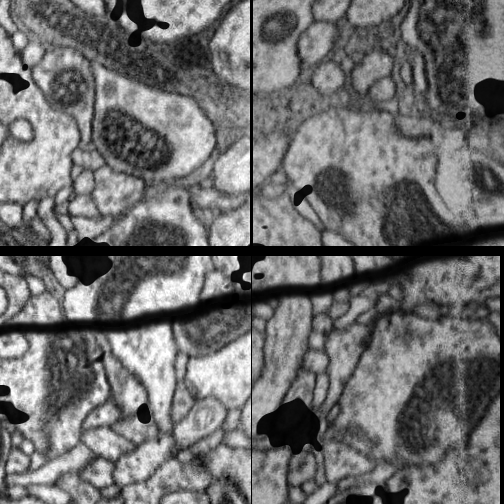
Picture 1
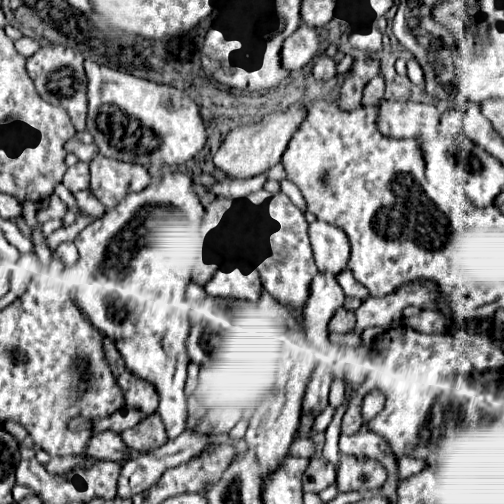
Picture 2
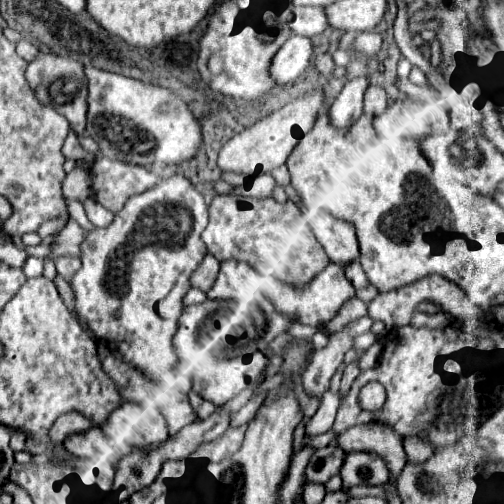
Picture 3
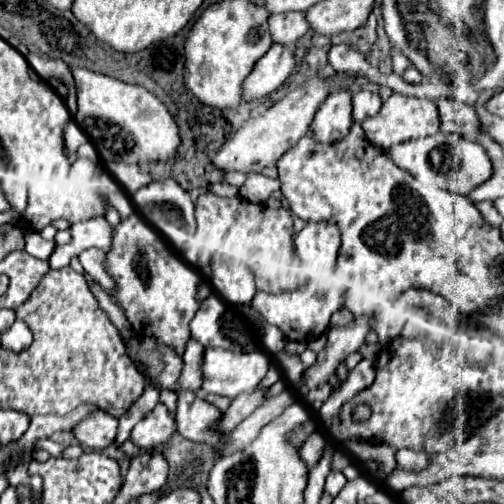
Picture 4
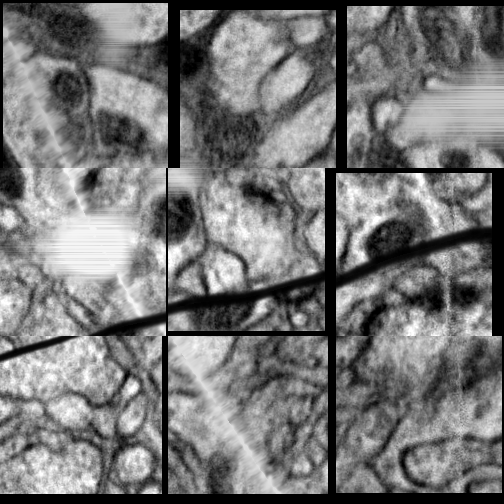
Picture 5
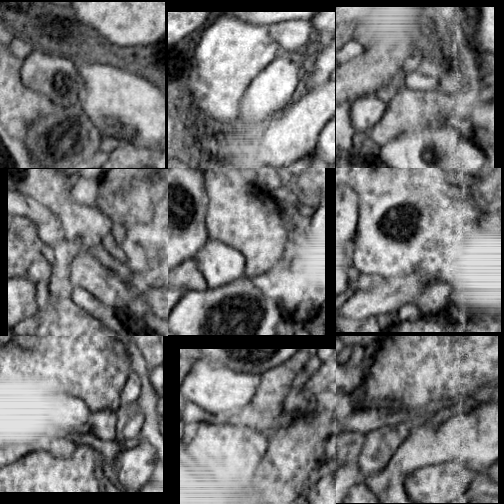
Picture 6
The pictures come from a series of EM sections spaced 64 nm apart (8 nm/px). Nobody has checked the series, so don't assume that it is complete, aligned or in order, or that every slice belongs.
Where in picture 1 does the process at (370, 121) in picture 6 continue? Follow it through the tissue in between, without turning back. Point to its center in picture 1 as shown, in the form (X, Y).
(385, 90)

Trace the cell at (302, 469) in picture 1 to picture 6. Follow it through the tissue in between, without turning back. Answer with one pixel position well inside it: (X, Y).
(346, 445)

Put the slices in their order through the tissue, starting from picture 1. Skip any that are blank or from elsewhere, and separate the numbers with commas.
1, 2, 3, 4, 5, 6

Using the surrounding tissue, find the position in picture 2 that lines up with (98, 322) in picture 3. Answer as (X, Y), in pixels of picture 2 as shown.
(107, 319)

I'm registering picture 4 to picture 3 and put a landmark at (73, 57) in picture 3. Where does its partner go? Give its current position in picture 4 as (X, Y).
(64, 58)

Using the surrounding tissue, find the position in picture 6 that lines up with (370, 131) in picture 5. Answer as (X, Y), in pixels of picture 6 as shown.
(351, 128)

